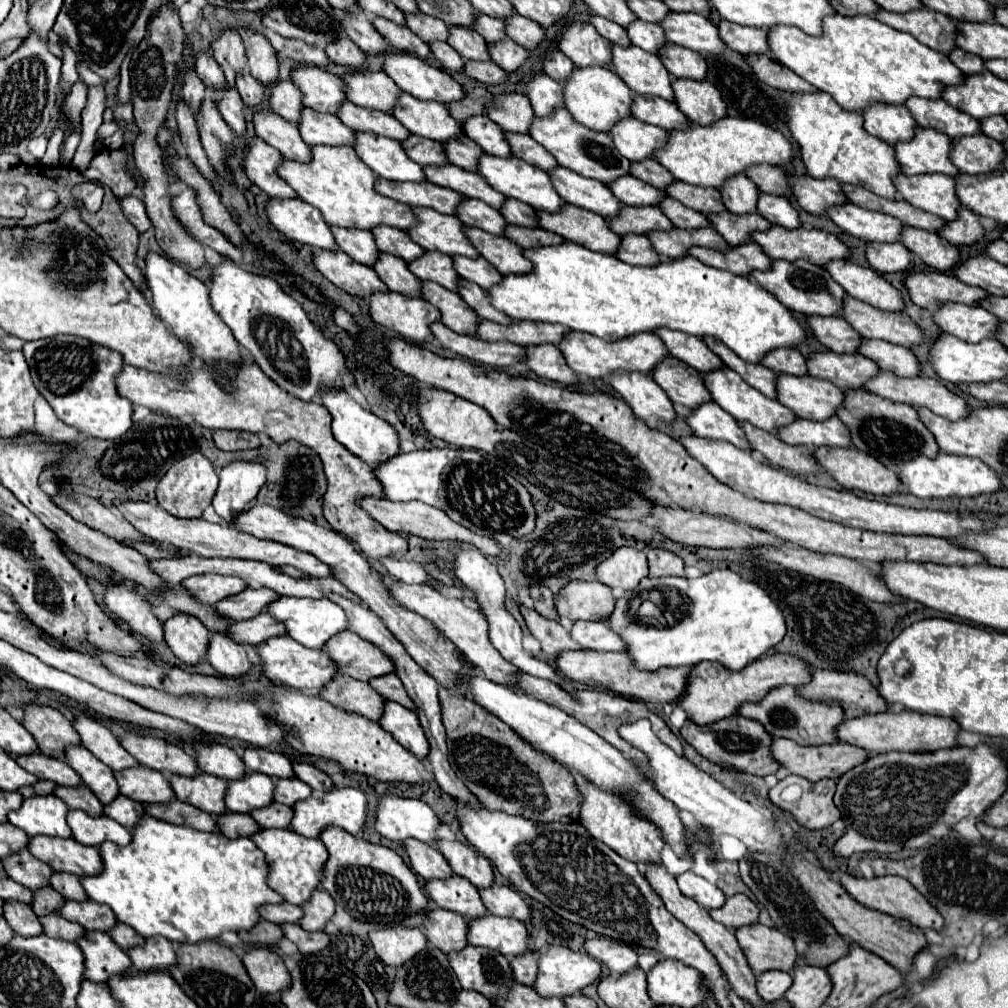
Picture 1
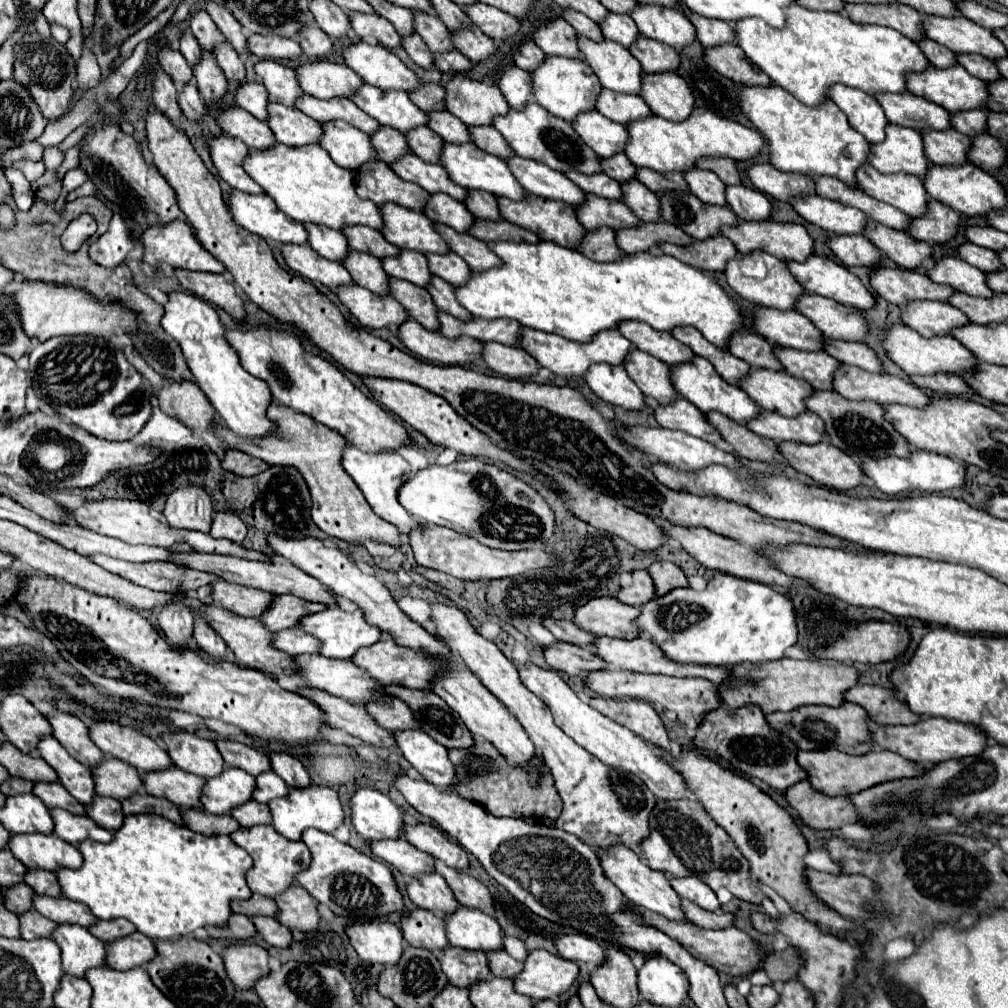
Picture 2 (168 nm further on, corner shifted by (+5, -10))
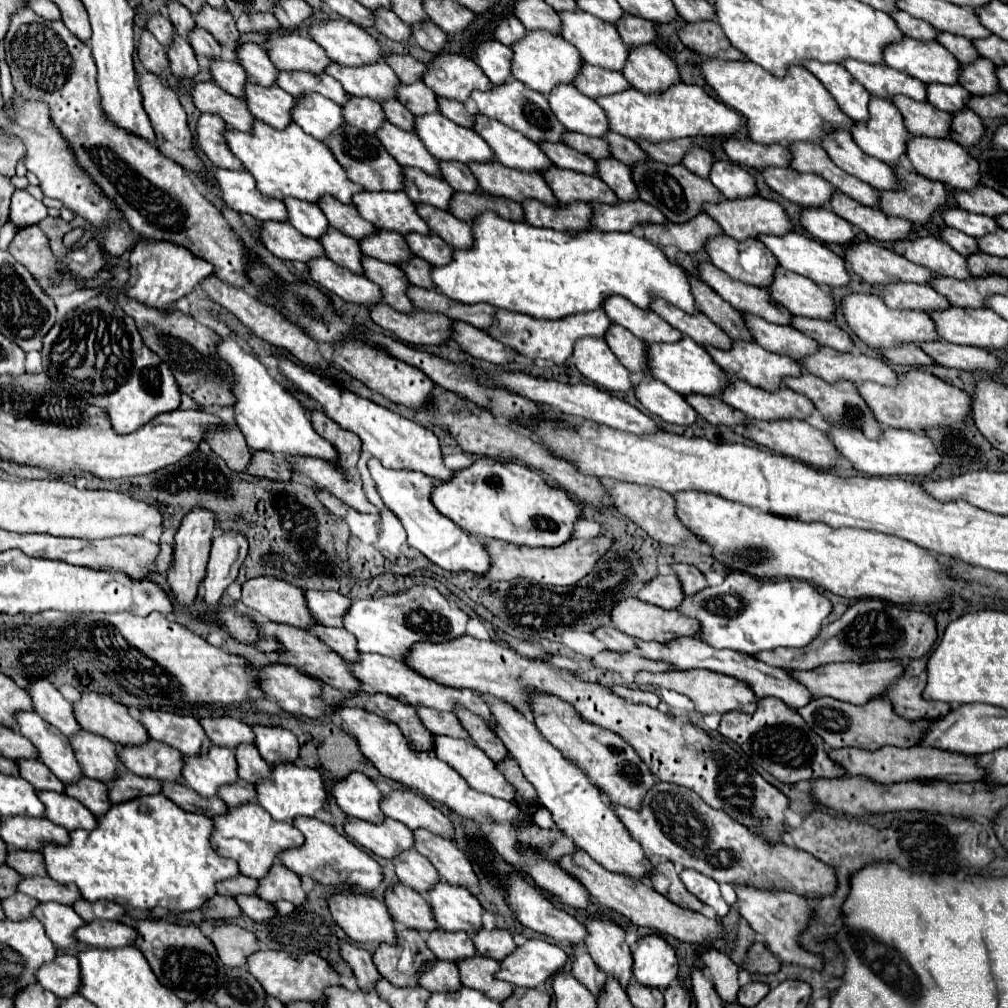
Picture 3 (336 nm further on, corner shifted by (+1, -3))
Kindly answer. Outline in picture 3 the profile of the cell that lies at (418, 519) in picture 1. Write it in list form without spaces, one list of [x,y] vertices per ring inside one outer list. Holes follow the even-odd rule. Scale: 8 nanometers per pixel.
[[[598,535],[592,539],[570,539],[560,547],[526,547],[496,539],[482,539],[482,543],[488,547],[492,555],[492,567],[482,577],[490,581],[510,581],[516,577],[528,577],[544,585],[576,585],[576,581],[580,581],[594,569],[596,561],[600,561],[600,557],[610,549],[612,541],[612,537]]]

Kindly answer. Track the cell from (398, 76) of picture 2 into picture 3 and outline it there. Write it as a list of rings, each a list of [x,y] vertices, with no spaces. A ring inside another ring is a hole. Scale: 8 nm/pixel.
[[[344,19],[312,23],[308,35],[340,65],[364,65],[382,59],[378,41],[358,25]]]

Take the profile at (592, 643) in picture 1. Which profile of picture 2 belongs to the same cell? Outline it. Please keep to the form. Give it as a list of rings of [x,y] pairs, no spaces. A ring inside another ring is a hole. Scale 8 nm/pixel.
[[[600,636],[596,638],[590,648],[600,656],[610,668],[614,670],[632,670],[632,672],[650,672],[650,674],[666,674],[666,676],[700,676],[706,678],[714,684],[724,684],[728,680],[728,668],[716,668],[716,666],[696,666],[696,664],[676,664],[672,660],[666,660],[662,656],[662,650],[652,644],[648,638],[634,638],[634,640],[624,640],[624,638],[608,638]]]

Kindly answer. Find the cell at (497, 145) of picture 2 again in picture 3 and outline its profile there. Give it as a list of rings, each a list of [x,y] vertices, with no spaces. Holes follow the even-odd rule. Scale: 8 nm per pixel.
[[[438,97],[436,101],[438,101],[438,109],[440,109],[440,113],[442,113],[444,117],[452,119],[452,121],[458,123],[458,125],[472,127],[474,117],[466,111],[464,103],[460,103],[460,101],[452,101],[452,99],[446,99],[446,97]]]

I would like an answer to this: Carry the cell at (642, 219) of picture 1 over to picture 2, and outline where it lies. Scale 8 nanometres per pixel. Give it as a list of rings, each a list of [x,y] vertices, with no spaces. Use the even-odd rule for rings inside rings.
[[[588,194],[588,200],[576,210],[576,214],[580,218],[580,224],[590,232],[602,226],[620,230],[620,228],[634,228],[636,224],[642,224],[638,216],[632,210],[628,210],[624,202],[612,202],[612,200],[608,202],[592,194]]]

